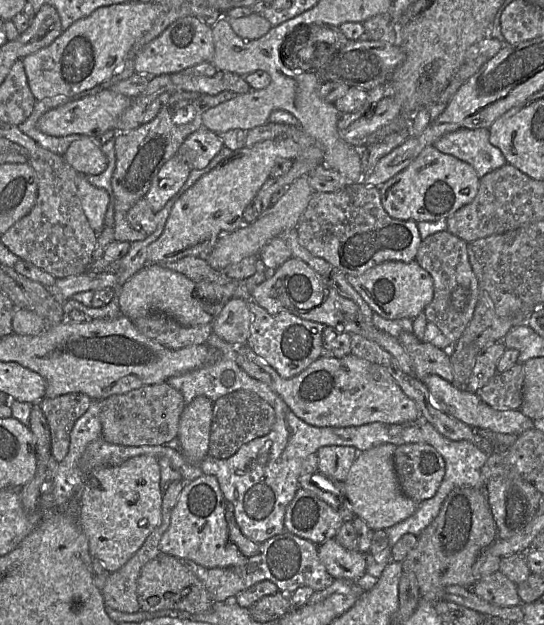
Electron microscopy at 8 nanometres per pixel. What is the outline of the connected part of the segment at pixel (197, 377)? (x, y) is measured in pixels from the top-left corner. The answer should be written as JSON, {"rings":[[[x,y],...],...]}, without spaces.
{"rings":[[[211,332],[205,344],[219,351],[217,360],[189,372],[172,376],[165,381],[165,383],[181,392],[186,405],[198,396],[207,397],[214,403],[219,398],[235,391],[250,391],[262,400],[273,403],[273,398],[277,397],[277,393],[269,385],[249,376],[239,367],[235,361],[236,348],[233,345],[225,342],[213,332]]]}

